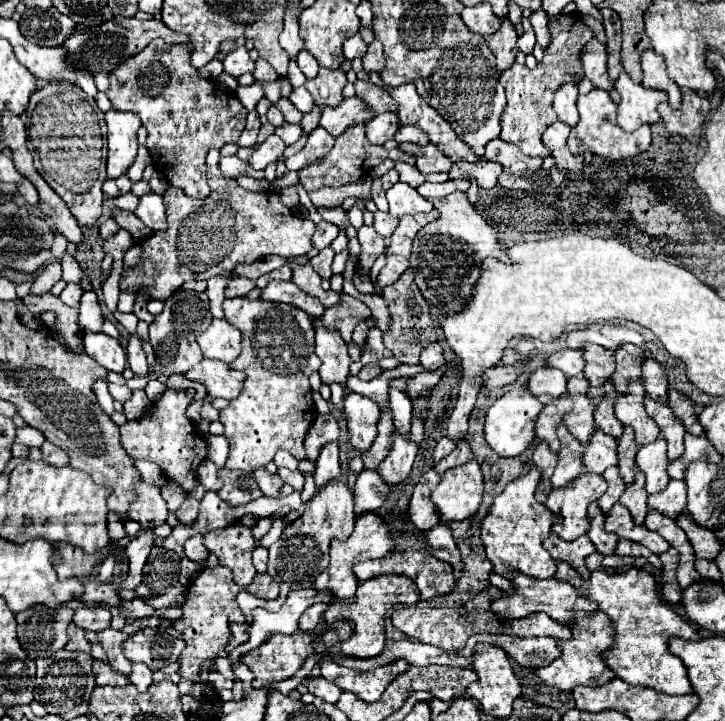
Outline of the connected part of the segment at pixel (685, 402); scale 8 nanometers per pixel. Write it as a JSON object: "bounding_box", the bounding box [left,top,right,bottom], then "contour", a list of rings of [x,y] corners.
{"bounding_box":[668,389,704,435],"contour":[[[670,389],[670,401],[668,401],[668,405],[674,411],[674,415],[684,423],[684,427],[686,427],[688,433],[692,433],[692,435],[704,435],[704,429],[702,429],[702,425],[698,421],[694,403],[686,395],[682,395],[676,389]]]}

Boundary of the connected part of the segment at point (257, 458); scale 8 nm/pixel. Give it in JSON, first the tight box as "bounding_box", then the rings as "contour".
{"bounding_box":[220,297,320,471],"contour":[[[234,297],[224,301],[224,319],[234,323],[234,327],[242,333],[242,353],[240,357],[230,363],[232,369],[242,369],[246,373],[246,383],[238,399],[230,401],[226,409],[220,411],[220,423],[224,425],[224,437],[230,443],[226,469],[240,469],[240,471],[256,471],[272,461],[278,449],[290,451],[296,459],[304,459],[304,435],[308,433],[316,413],[314,401],[310,393],[308,377],[320,369],[320,359],[314,353],[314,325],[312,319],[300,311],[298,307],[286,303],[270,303],[262,299],[248,299],[248,297]]]}

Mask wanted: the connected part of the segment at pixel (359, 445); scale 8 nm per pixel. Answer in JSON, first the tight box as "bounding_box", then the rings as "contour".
{"bounding_box":[344,393,380,451],"contour":[[[348,393],[344,399],[346,421],[350,431],[350,445],[358,451],[368,451],[376,439],[376,425],[380,419],[378,405],[358,393]]]}

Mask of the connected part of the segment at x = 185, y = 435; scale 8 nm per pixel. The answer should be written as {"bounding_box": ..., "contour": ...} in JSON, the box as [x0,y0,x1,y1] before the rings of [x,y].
{"bounding_box":[120,389,206,493],"contour":[[[166,389],[164,395],[150,405],[144,417],[126,421],[120,427],[120,443],[132,459],[154,461],[164,475],[178,483],[186,493],[198,487],[198,465],[206,459],[206,439],[186,417],[186,409],[192,403],[192,397],[186,389]]]}

